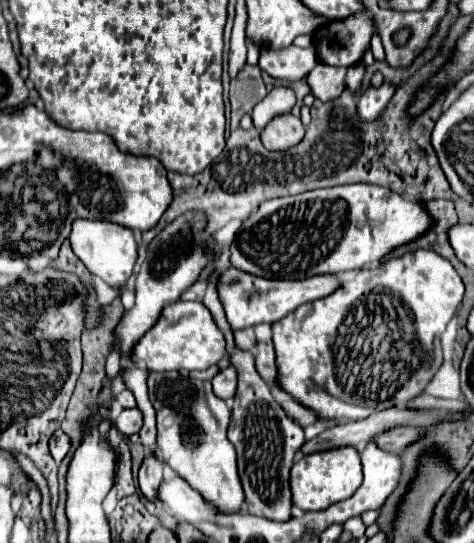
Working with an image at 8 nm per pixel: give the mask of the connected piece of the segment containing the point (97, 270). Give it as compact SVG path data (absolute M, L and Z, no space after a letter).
M75 220L71 232L71 248L79 256L79 260L87 266L91 274L101 278L105 284L113 288L125 288L127 280L133 274L133 266L137 262L137 244L133 232L125 226L113 222L93 222L93 220Z

